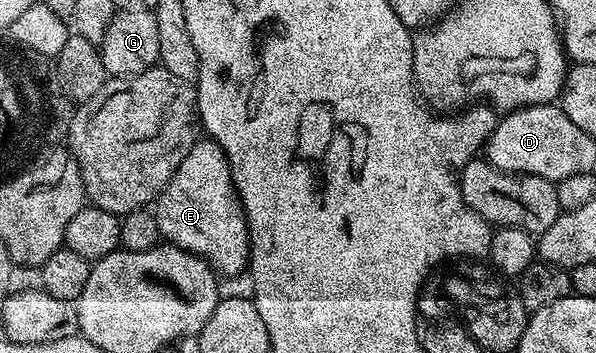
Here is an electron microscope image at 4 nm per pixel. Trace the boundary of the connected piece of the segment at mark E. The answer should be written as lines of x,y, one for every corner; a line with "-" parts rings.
197,140
190,152
186,152
182,164
178,164
174,176
156,199
154,213
161,235
171,245
188,254
197,254
212,265
217,275
245,273
248,265
248,221
244,215
244,206
236,194
236,185
232,182
230,164
226,160
223,148
217,142

